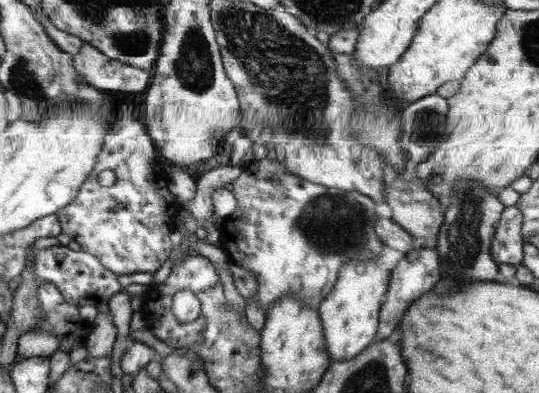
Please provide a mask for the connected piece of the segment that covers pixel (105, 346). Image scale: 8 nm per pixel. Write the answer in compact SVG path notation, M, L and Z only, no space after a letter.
M98 313L85 342L88 354L94 358L108 357L112 352L118 329L111 313Z

